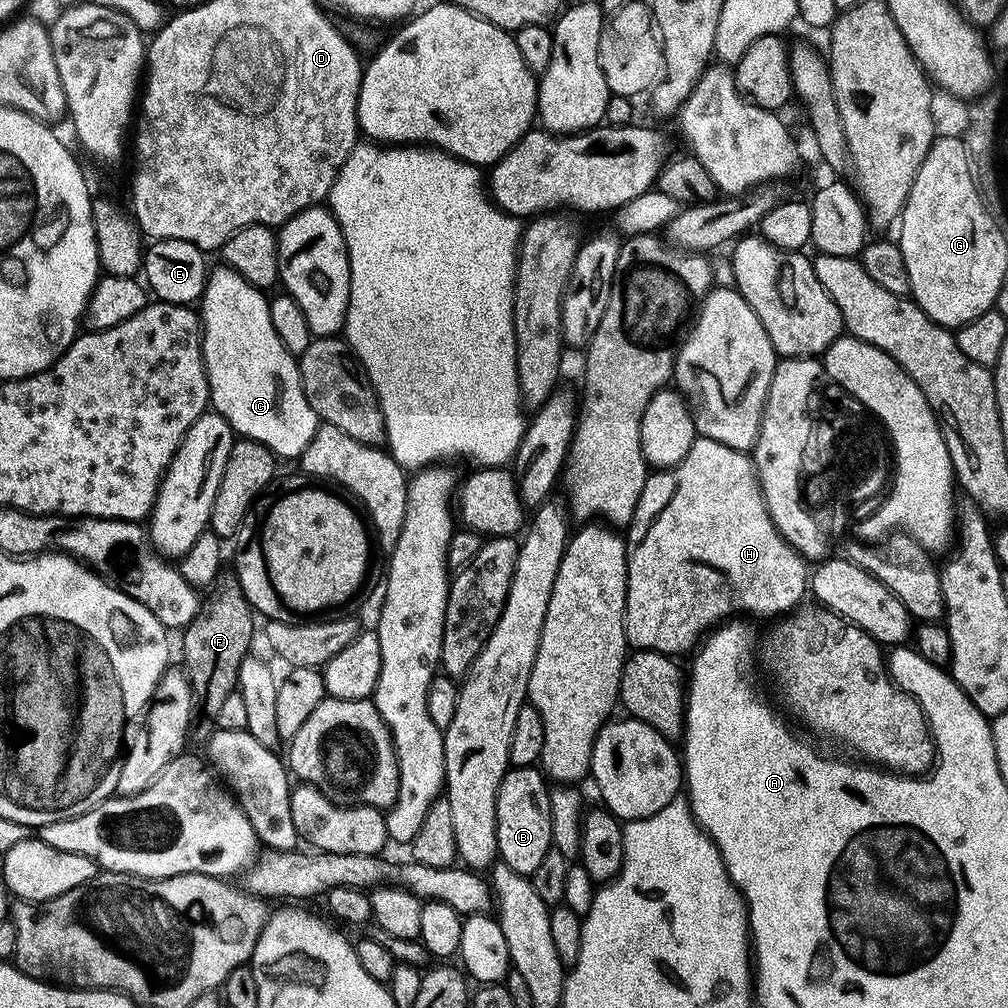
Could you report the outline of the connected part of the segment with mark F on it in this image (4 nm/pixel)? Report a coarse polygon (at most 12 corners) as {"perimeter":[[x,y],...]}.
{"perimeter":[[235,571],[182,629],[188,744],[207,745],[253,651],[254,609]]}

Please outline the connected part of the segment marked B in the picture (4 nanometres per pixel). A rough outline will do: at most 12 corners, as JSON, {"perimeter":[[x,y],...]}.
{"perimeter":[[509,767],[496,792],[499,859],[529,877],[553,848],[550,784]]}

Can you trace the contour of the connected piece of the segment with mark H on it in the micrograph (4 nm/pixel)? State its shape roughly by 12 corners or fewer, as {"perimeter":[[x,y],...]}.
{"perimeter":[[705,436],[626,529],[624,629],[679,657],[791,613],[809,561]]}

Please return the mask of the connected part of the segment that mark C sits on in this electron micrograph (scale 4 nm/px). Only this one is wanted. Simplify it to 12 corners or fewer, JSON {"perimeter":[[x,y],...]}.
{"perimeter":[[234,269],[198,301],[211,407],[295,461],[318,427],[269,297]]}

